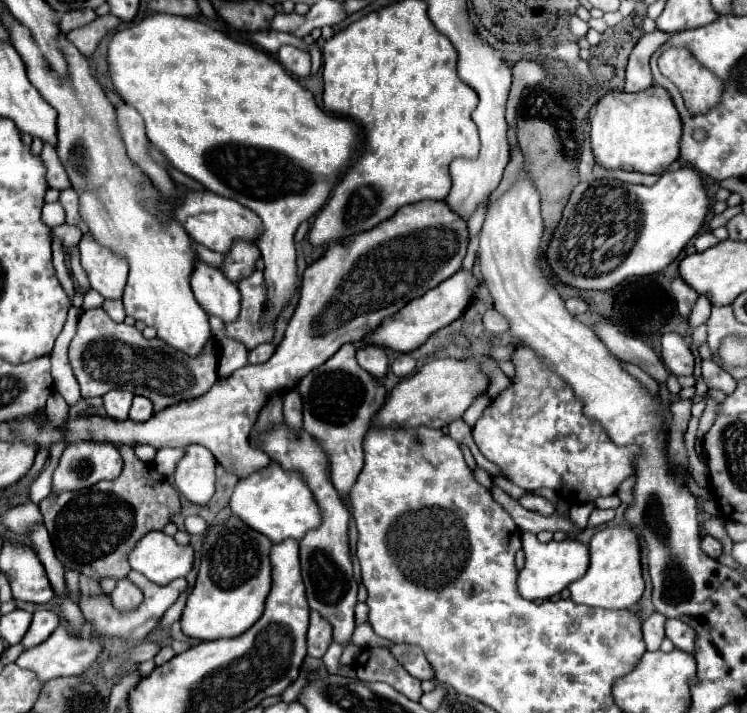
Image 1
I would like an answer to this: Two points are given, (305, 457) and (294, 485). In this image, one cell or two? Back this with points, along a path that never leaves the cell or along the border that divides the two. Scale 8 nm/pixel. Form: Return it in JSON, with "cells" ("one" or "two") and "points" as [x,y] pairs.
{"cells":"two","points":[[271,461],[276,461],[284,470],[298,473],[307,482],[321,515]]}

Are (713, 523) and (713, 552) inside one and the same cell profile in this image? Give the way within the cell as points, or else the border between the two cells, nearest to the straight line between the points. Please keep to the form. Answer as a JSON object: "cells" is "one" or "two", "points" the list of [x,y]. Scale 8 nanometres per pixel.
{"cells":"two","points":[[703,534],[713,536],[714,538],[720,540],[720,542],[722,542],[723,544],[723,553]]}

